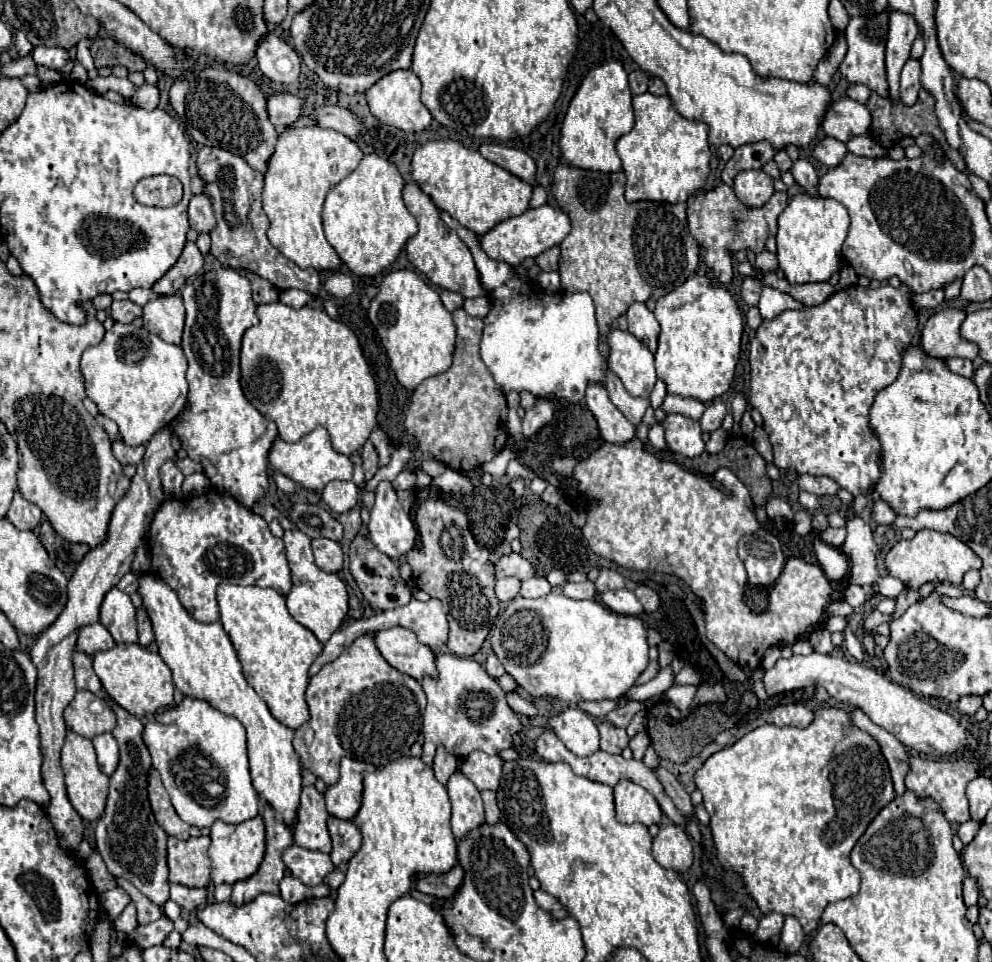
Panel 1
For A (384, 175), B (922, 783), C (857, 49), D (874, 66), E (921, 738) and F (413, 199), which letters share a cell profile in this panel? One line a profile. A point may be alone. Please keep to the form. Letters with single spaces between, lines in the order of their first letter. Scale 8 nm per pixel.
A
B
C D
E
F

